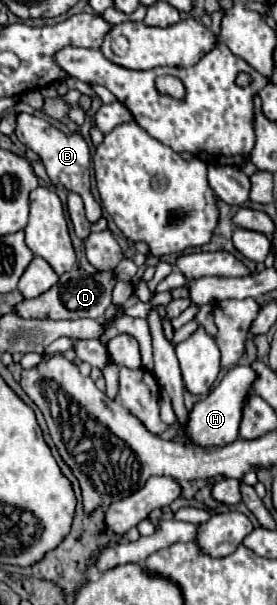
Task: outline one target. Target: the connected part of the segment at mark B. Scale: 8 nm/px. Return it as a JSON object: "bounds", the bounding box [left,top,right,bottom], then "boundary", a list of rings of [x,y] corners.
{"bounds":[17,114,91,204],"boundary":[[[19,114],[17,116],[17,138],[27,148],[31,148],[33,152],[39,154],[53,184],[63,186],[65,190],[79,194],[85,204],[85,196],[91,196],[91,172],[89,172],[91,156],[89,156],[89,146],[79,132],[63,134],[59,128],[51,126],[43,118],[37,118],[31,114]]]}

